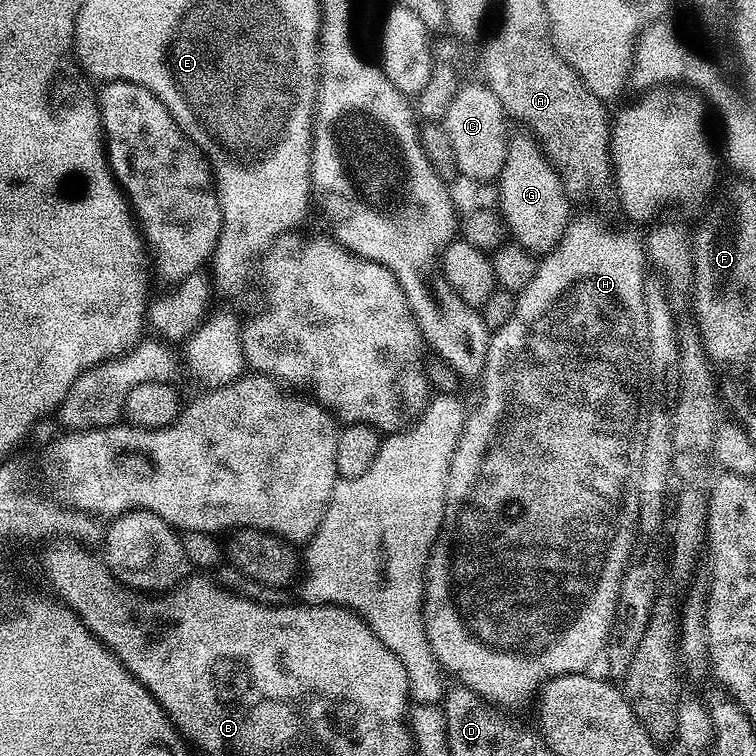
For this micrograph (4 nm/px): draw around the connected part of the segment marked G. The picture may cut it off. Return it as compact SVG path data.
M513 135L508 142L505 164L498 177L500 205L498 211L511 239L533 254L547 254L564 237L570 223L570 197L564 191L556 167L548 161L531 135Z

